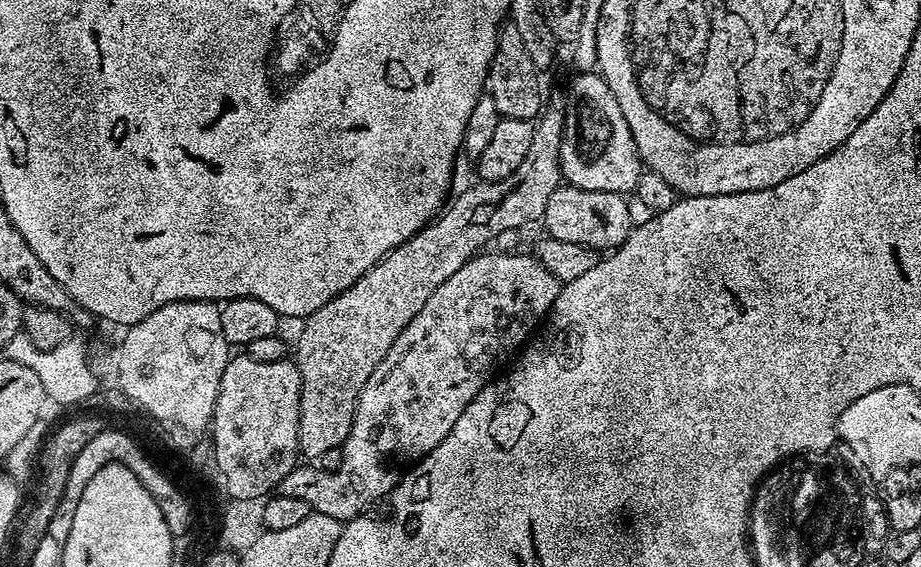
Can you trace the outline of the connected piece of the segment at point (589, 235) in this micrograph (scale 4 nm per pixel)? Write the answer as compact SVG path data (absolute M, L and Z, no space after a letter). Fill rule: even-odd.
M561 186L550 194L542 221L548 227L547 235L562 242L576 242L578 246L590 246L597 250L619 248L633 226L630 222L628 201L618 192L595 192L571 186Z

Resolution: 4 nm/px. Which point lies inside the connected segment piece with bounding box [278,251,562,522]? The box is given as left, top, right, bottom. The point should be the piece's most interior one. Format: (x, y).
(436, 367)

